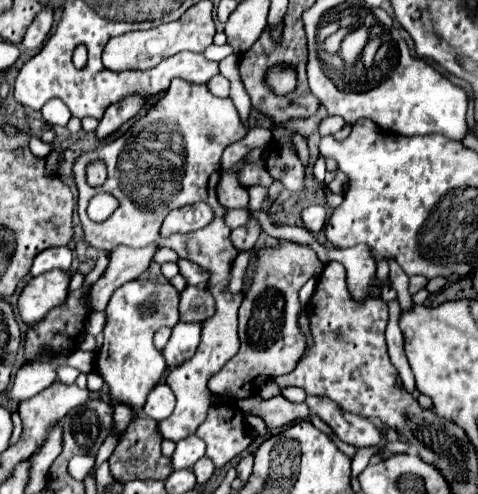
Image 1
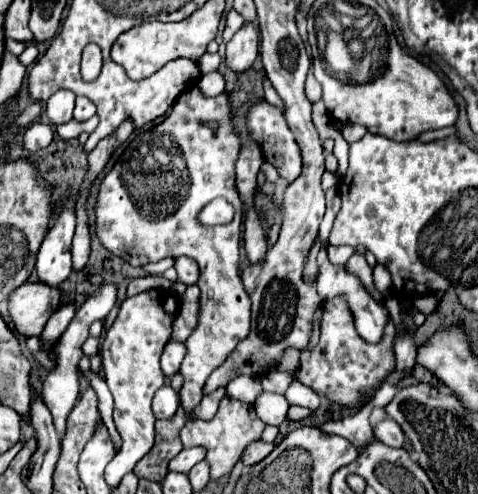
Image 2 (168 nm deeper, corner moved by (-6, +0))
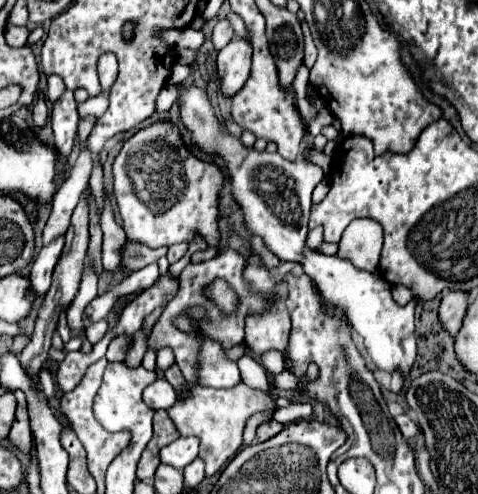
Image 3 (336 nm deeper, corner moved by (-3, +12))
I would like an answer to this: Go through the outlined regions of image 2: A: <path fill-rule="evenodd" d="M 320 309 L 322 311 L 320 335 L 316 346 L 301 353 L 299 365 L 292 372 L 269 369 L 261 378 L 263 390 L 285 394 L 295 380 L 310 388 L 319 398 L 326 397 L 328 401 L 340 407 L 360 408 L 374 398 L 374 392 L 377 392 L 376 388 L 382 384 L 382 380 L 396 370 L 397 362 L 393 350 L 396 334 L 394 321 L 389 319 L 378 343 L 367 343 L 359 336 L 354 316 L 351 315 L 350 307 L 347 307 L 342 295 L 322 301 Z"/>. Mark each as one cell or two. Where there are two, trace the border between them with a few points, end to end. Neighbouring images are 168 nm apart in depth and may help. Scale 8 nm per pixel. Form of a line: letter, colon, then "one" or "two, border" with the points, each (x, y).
A: one

